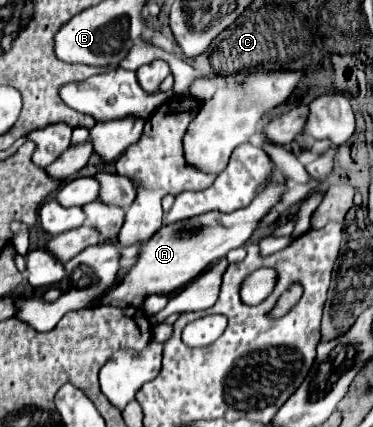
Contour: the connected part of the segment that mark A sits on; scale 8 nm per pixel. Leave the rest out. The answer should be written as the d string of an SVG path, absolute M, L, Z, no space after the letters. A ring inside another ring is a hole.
M275 182L271 186L265 186L263 192L255 196L255 200L241 210L235 210L231 214L223 212L207 212L189 220L173 222L161 226L147 242L141 244L139 260L133 268L127 270L127 274L119 280L117 286L113 286L105 296L97 298L97 306L141 306L143 300L151 294L167 296L181 286L189 284L193 278L197 278L209 264L223 258L229 250L241 248L257 228L263 214L267 214L285 192L285 186L281 182Z

